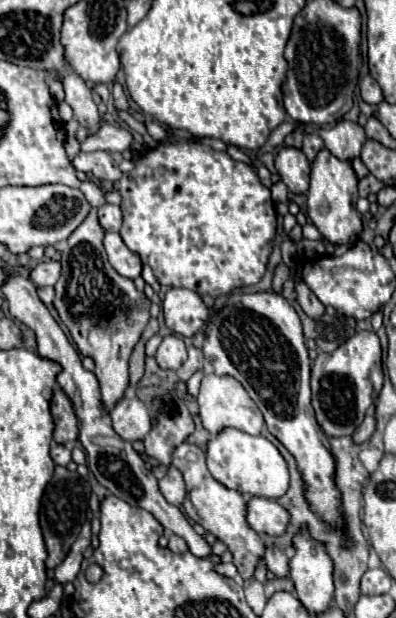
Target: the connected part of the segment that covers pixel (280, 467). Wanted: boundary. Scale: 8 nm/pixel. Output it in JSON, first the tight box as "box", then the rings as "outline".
{"box":[206,427,288,499],"outline":[[[226,427],[208,441],[206,447],[208,471],[228,489],[240,491],[242,495],[260,495],[278,499],[288,491],[288,465],[280,451],[262,435],[254,437],[240,429]]]}

